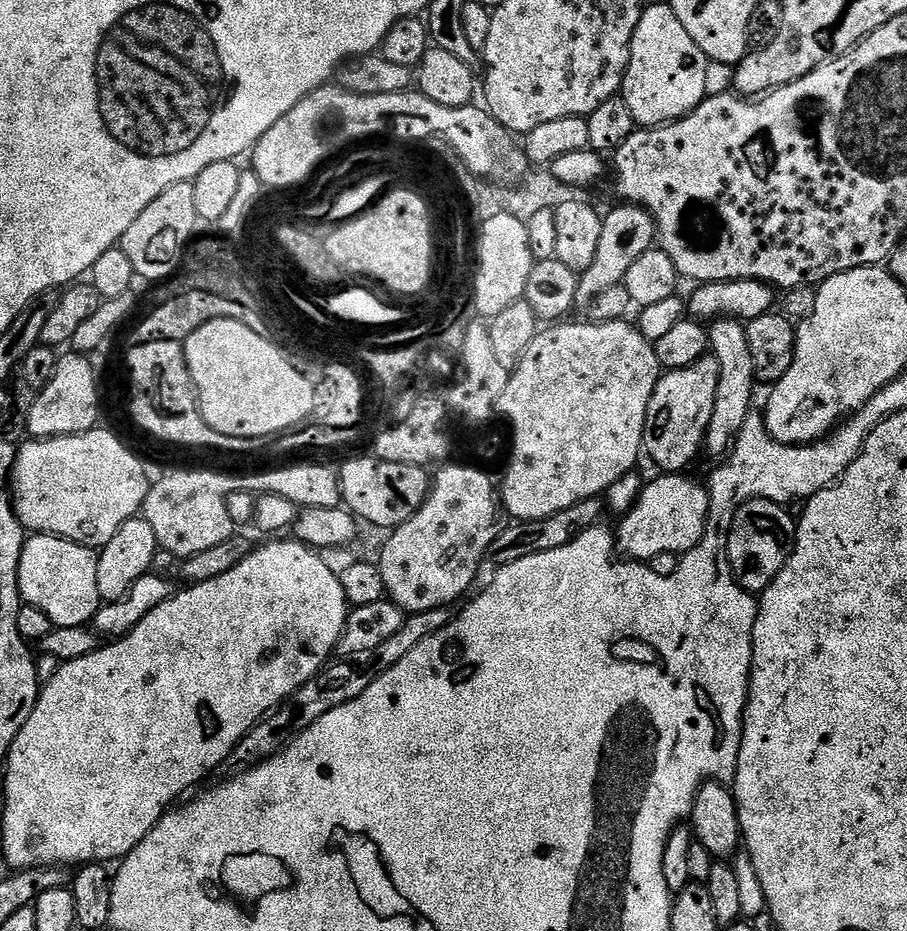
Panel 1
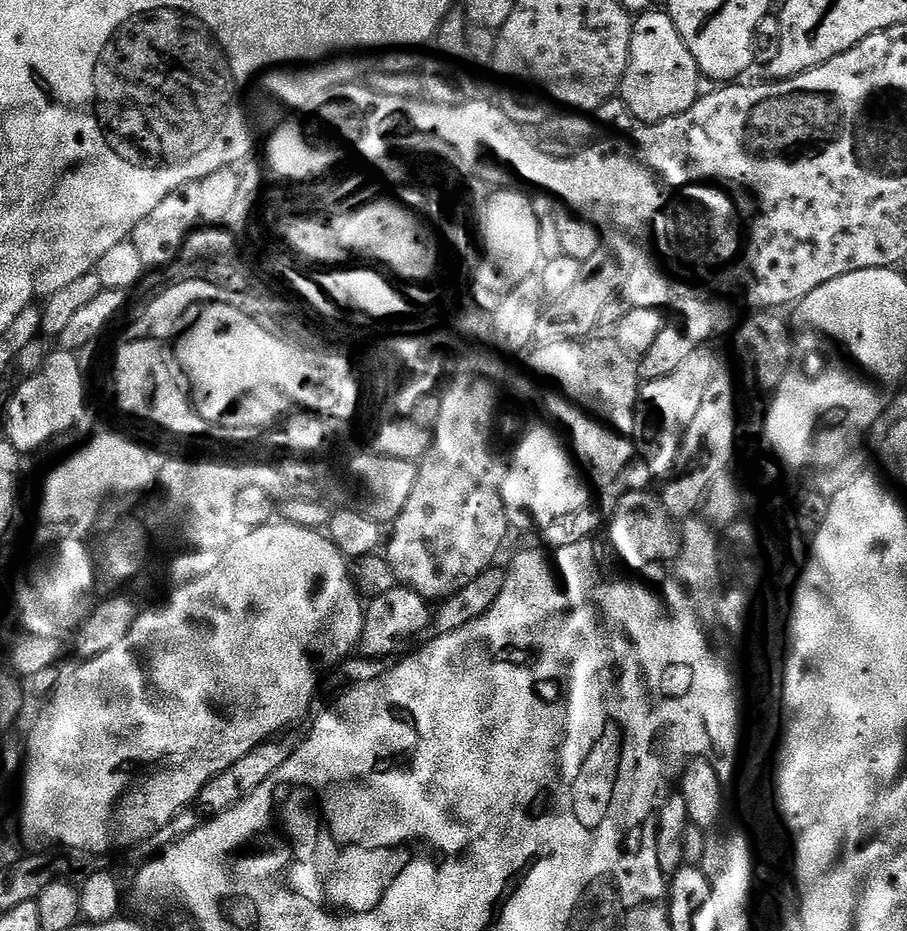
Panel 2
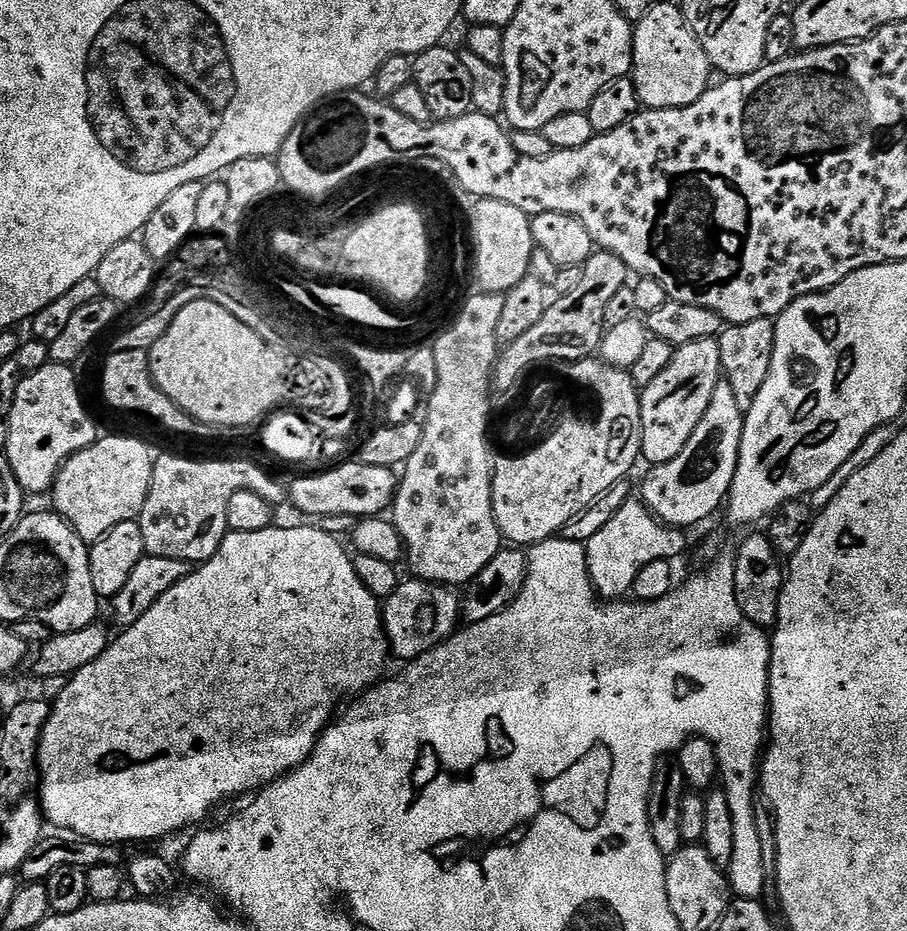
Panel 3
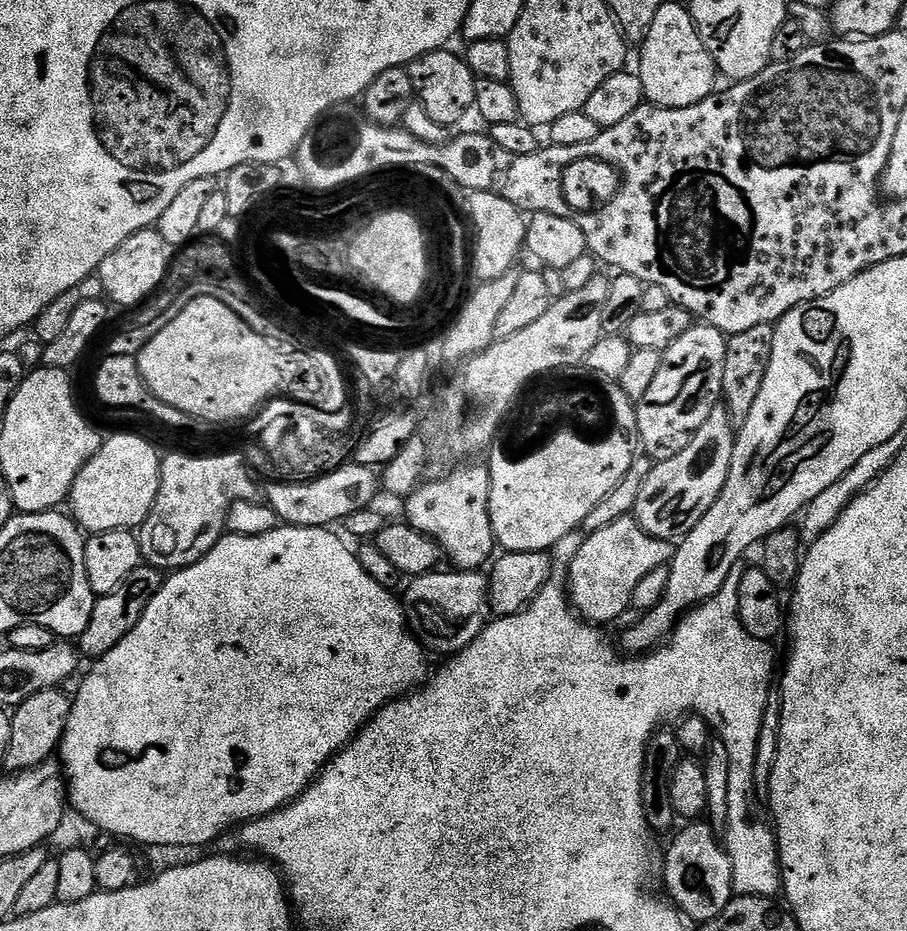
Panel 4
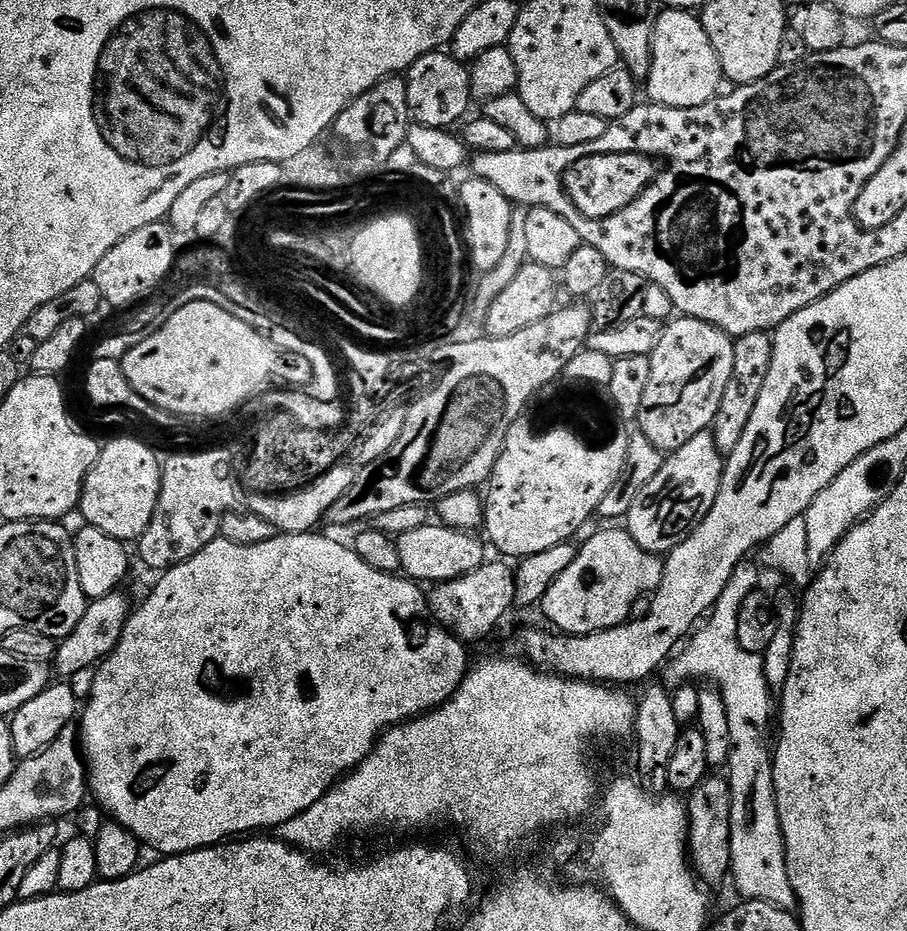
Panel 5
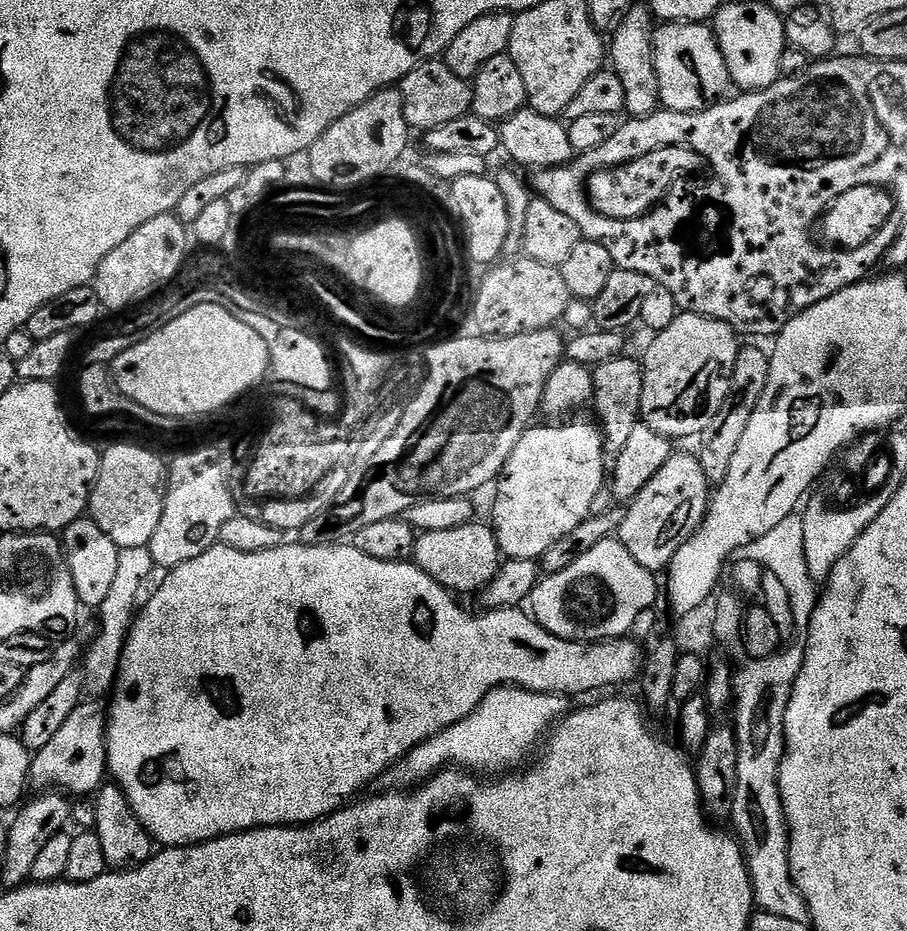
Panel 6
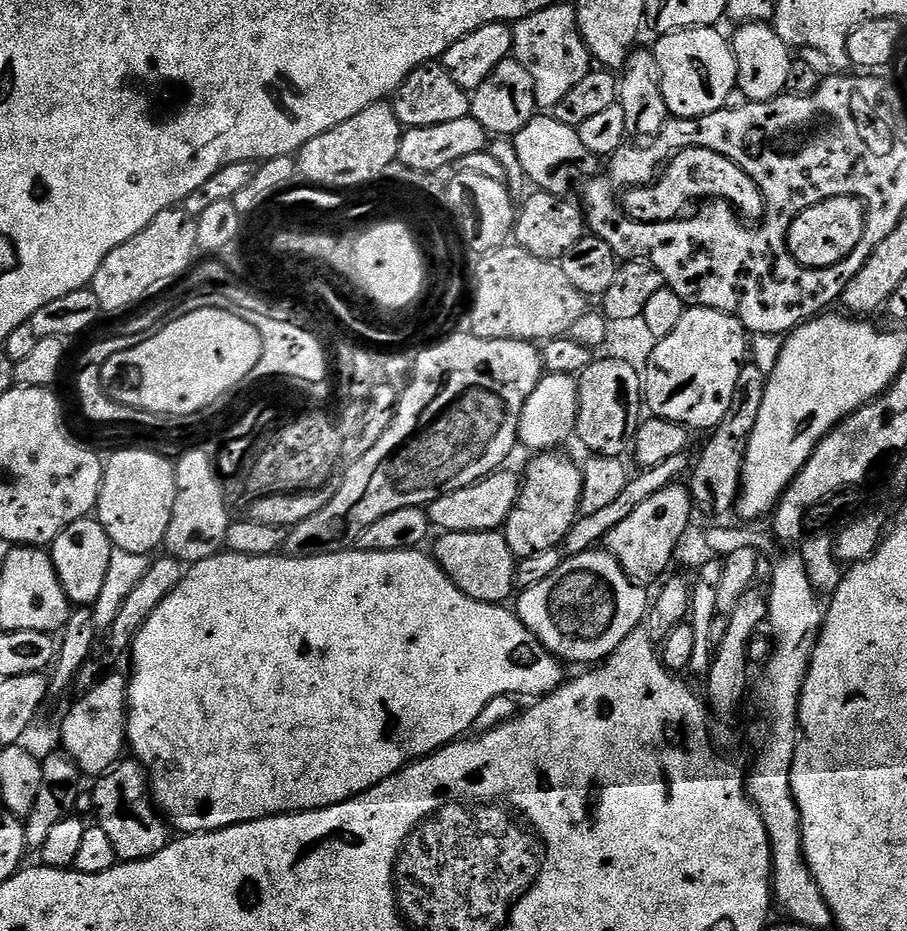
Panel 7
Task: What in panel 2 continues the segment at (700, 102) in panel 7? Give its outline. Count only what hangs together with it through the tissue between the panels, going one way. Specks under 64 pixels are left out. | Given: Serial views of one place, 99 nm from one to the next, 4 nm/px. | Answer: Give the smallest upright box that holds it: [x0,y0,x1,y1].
[618,10,702,124]

